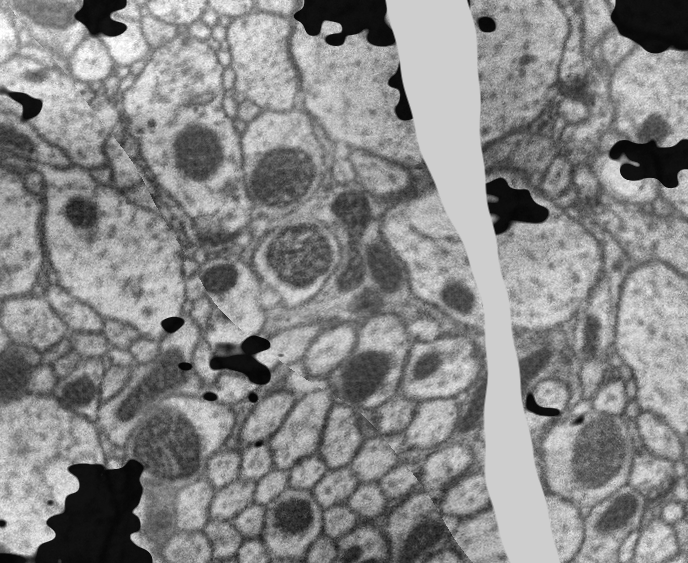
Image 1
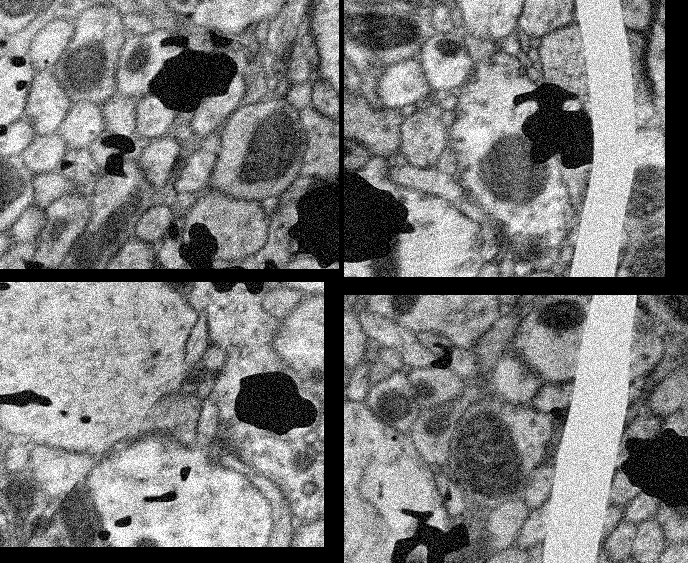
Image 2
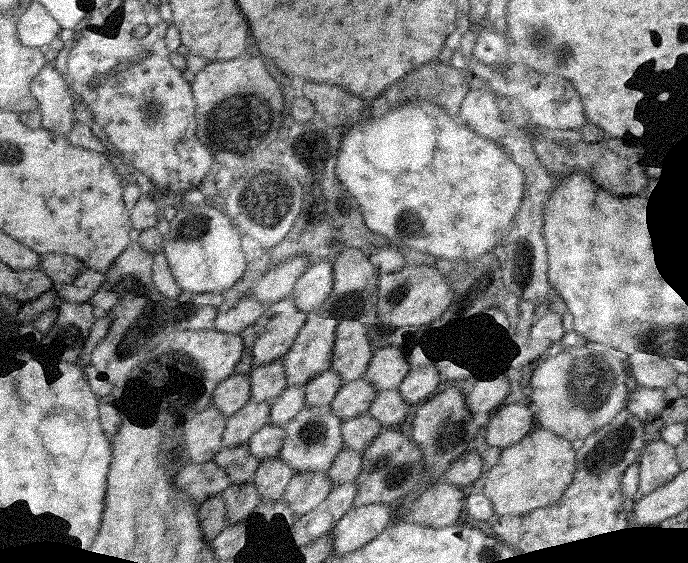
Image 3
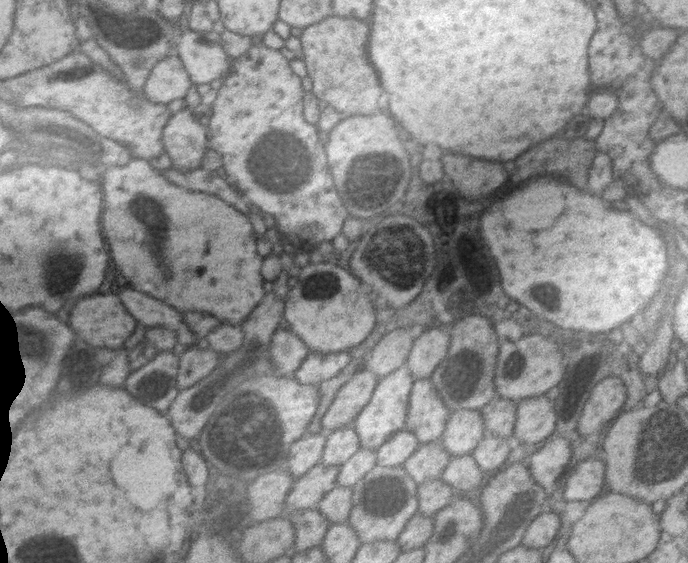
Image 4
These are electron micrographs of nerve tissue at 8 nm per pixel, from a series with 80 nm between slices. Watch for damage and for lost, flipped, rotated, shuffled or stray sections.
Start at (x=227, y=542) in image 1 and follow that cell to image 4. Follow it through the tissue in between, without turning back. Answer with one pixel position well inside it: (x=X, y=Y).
(x=311, y=526)

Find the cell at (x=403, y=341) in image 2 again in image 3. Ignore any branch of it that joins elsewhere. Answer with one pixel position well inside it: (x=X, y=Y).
(x=20, y=257)

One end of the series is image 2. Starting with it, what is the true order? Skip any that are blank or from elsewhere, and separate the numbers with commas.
2, 4, 1, 3

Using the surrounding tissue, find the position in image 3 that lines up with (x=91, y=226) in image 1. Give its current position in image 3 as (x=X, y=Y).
(x=23, y=167)

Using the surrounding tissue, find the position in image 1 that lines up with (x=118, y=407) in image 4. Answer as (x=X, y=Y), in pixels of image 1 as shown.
(x=46, y=410)

